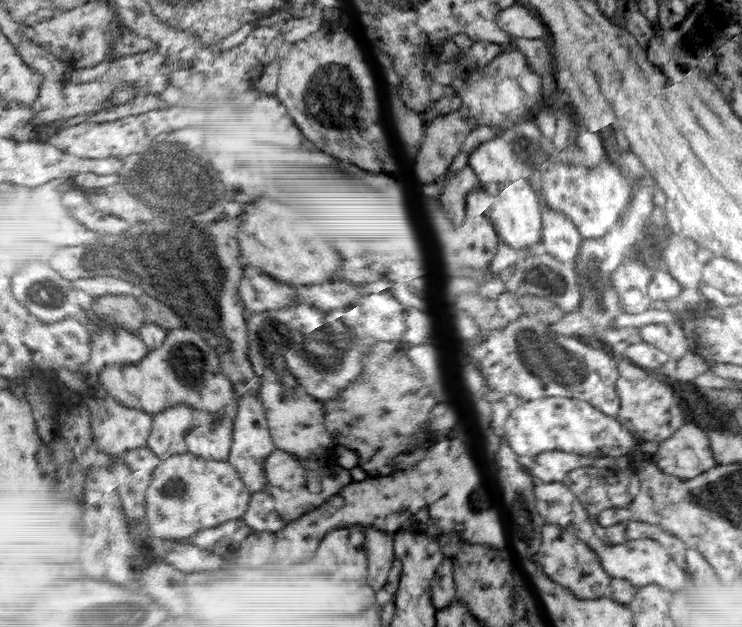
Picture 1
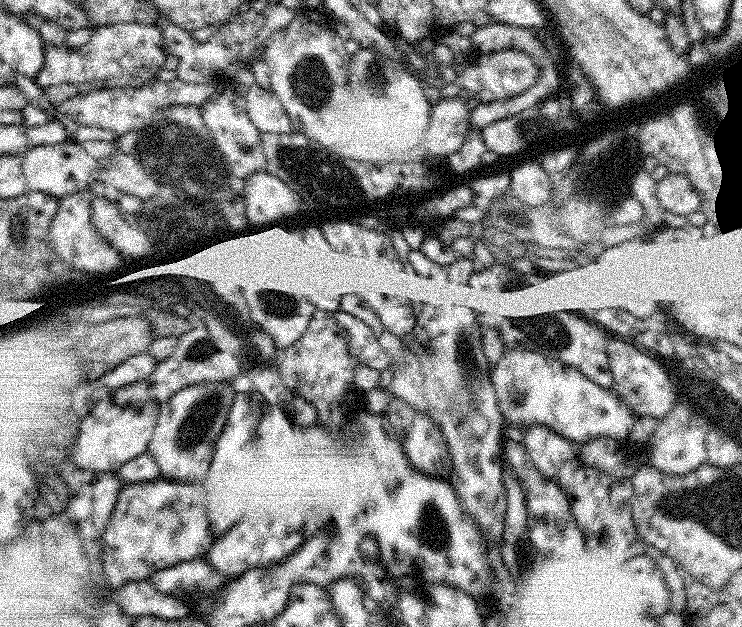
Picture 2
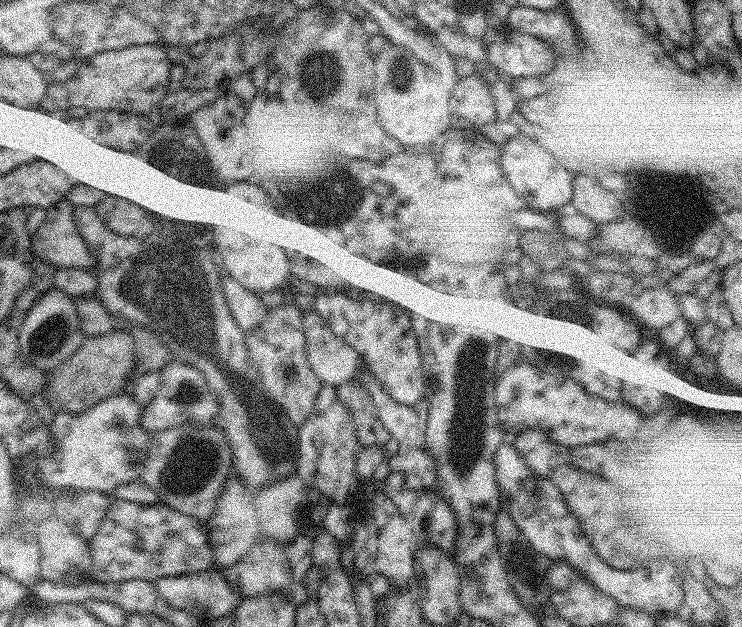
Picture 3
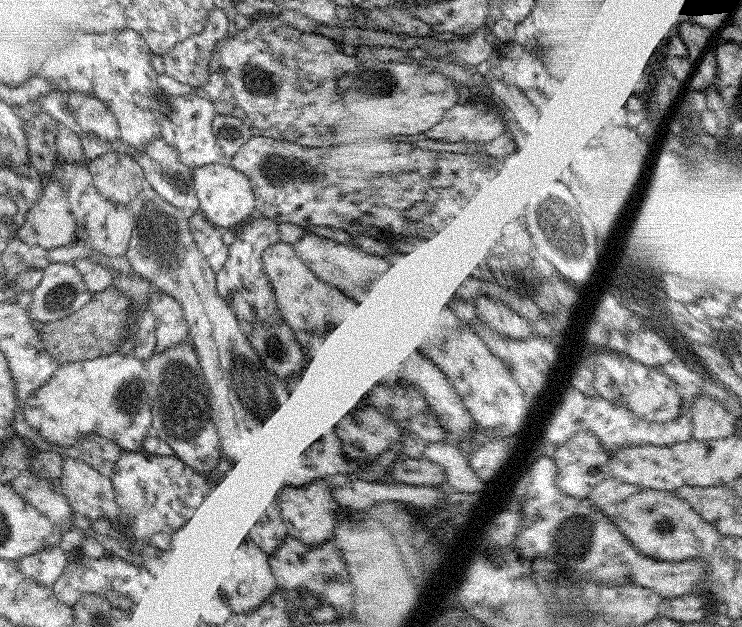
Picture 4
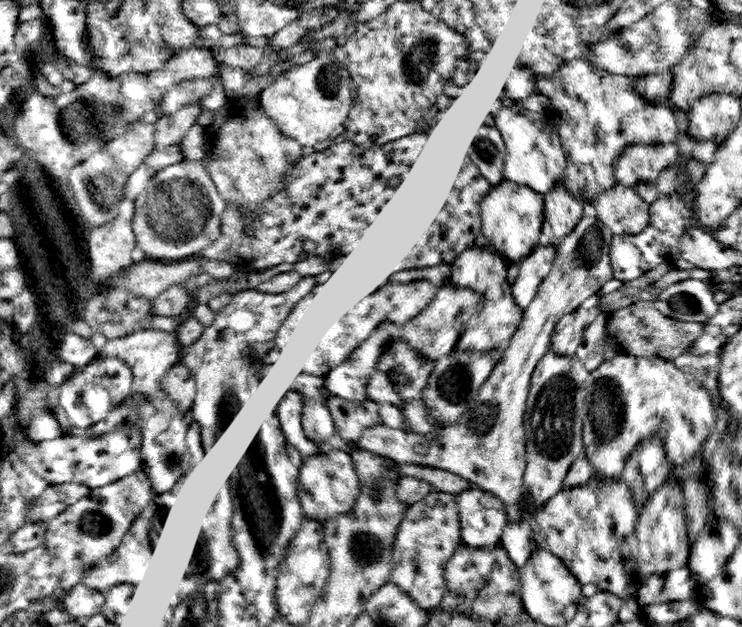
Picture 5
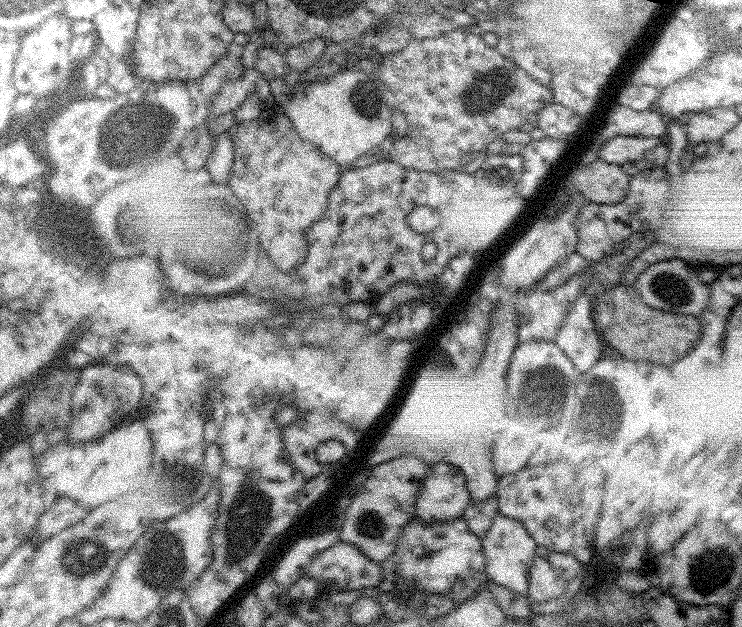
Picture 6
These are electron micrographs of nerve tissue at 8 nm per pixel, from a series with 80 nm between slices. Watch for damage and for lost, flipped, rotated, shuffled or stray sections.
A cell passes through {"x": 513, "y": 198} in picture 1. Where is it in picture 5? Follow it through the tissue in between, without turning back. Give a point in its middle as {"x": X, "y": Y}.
{"x": 178, "y": 215}

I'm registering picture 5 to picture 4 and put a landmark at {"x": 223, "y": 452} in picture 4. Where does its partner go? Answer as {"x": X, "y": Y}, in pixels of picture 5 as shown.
{"x": 523, "y": 479}

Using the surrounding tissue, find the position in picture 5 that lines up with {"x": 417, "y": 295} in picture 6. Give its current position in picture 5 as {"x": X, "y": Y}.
{"x": 422, "y": 275}

